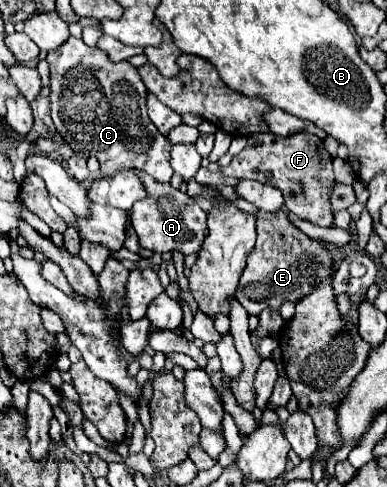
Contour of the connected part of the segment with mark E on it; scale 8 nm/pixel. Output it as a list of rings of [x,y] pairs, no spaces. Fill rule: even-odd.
[[[257,210],[255,220],[257,244],[251,252],[251,258],[247,260],[247,268],[237,290],[237,300],[249,314],[259,316],[265,308],[279,312],[283,302],[299,302],[301,298],[305,298],[305,294],[309,294],[309,290],[313,290],[313,286],[317,286],[317,282],[323,282],[325,278],[331,278],[335,274],[333,254],[319,240],[313,240],[297,230],[287,220],[287,214],[283,210]]]

